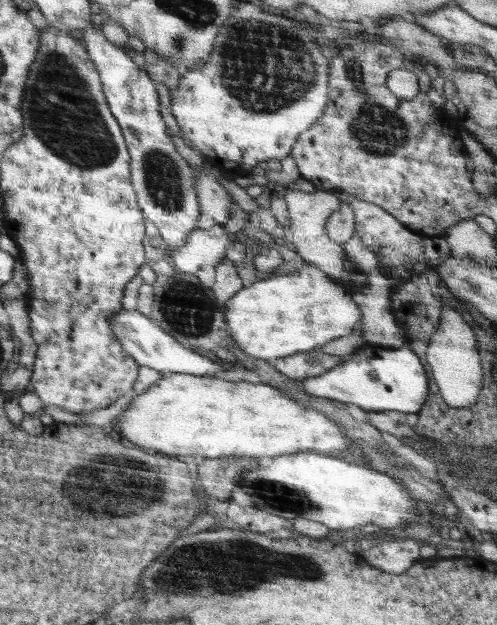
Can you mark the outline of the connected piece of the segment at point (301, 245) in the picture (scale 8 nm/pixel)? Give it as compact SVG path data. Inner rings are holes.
M286 190L282 193L285 197L288 208L288 216L290 216L290 227L282 227L275 218L275 215L269 209L258 207L253 212L248 213L248 222L252 225L260 227L263 232L270 234L277 240L286 238L288 242L294 243L296 253L303 260L316 264L318 268L324 270L332 278L339 278L348 283L346 278L346 265L350 265L351 261L347 258L345 251L340 242L333 241L328 237L326 232L326 222L328 217L340 209L340 200L332 191L316 190L314 193L302 193L302 191Z

